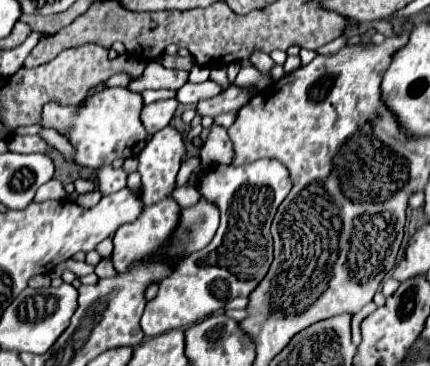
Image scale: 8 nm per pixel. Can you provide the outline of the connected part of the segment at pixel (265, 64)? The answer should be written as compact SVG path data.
M254 51L254 55L250 57L250 61L252 61L252 65L254 65L260 73L264 73L264 75L270 75L272 69L274 69L274 61L270 59L270 55L266 55L266 53L262 53L262 51Z

